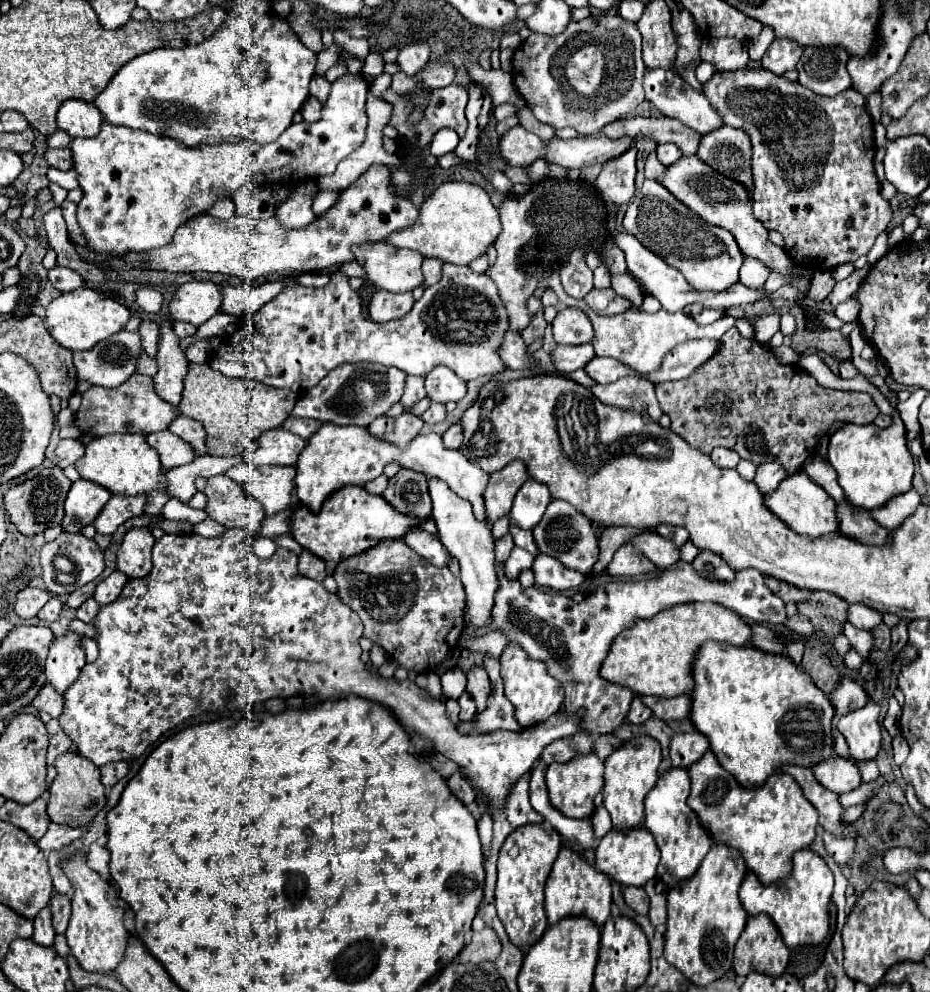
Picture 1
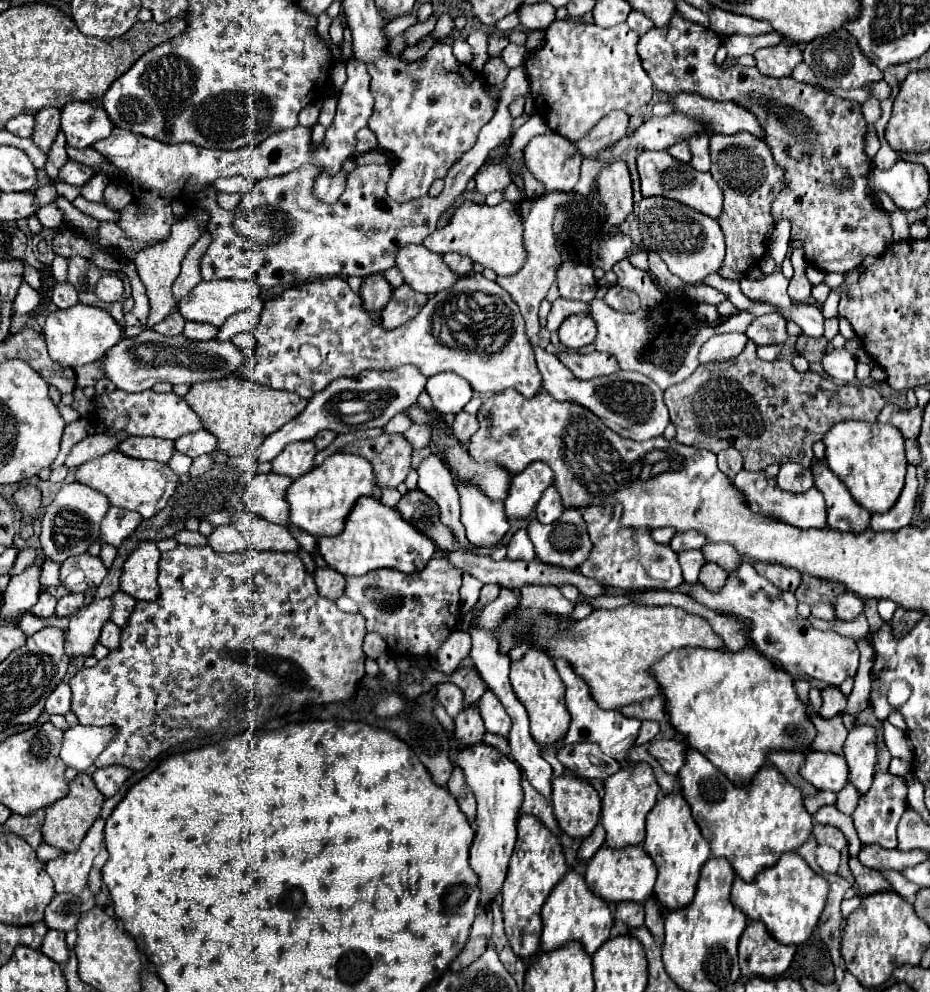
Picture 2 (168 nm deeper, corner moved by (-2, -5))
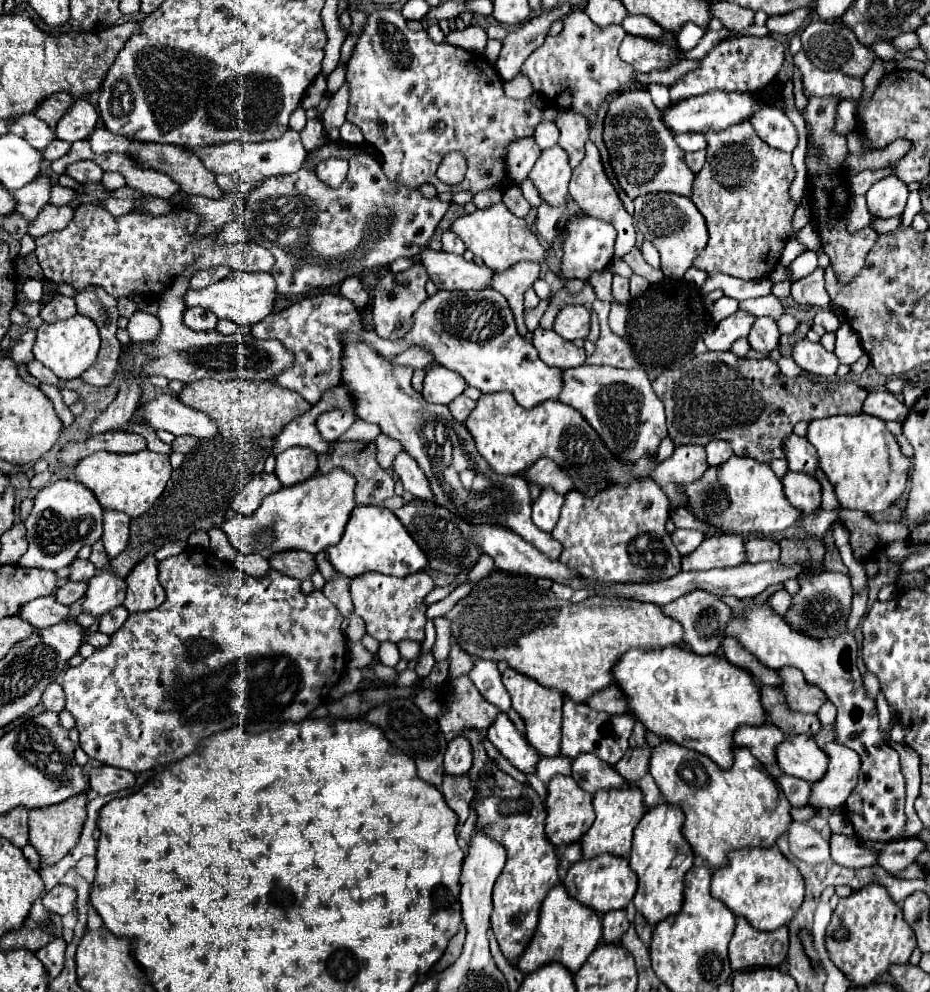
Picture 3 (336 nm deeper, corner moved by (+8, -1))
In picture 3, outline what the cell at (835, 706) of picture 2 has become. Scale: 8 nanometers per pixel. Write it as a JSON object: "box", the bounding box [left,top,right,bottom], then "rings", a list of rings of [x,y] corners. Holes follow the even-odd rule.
{"box":[780,668,826,714],"rings":[[[782,668],[780,676],[782,676],[780,688],[784,690],[790,708],[804,714],[818,714],[820,706],[826,702],[826,694],[822,694],[818,686],[806,682],[800,670]]]}

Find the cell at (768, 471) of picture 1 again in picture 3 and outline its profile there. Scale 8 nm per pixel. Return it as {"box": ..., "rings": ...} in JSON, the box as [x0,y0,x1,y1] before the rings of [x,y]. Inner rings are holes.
{"box":[782,470,820,514],"rings":[[[788,470],[782,478],[784,494],[792,506],[804,510],[804,514],[820,508],[820,484],[816,478],[810,478],[808,474],[798,474]]]}

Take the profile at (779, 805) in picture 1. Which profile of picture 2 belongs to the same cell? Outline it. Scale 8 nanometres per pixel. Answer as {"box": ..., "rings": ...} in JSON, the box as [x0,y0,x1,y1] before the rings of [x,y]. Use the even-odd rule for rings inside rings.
{"box":[678,748,812,882],"rings":[[[688,748],[688,762],[684,762],[684,766],[680,768],[678,782],[682,786],[684,800],[690,804],[692,814],[702,828],[702,834],[710,842],[712,856],[726,858],[730,862],[732,870],[736,872],[736,876],[740,876],[746,882],[754,880],[756,874],[762,872],[764,868],[774,866],[782,854],[798,850],[812,834],[812,816],[804,810],[800,790],[796,790],[796,786],[792,786],[772,764],[764,764],[760,768],[756,778],[752,778],[750,788],[746,788],[746,786],[736,788],[724,774],[720,774],[716,770],[716,766],[712,762],[708,762],[708,758],[704,758],[700,752]]]}

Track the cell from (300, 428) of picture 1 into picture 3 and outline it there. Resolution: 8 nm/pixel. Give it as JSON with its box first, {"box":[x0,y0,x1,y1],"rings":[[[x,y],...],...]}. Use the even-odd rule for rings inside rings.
{"box":[318,410,356,442],"rings":[[[332,410],[330,414],[322,414],[318,418],[318,432],[326,442],[336,442],[356,420],[352,414],[342,414],[340,410]]]}

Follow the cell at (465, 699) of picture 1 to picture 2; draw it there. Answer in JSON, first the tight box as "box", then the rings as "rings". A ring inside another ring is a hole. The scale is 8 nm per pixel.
{"box":[454,706,486,748],"rings":[[[474,706],[462,710],[454,718],[454,722],[456,722],[456,738],[460,742],[460,748],[468,748],[468,746],[474,746],[476,742],[482,742],[486,728]]]}

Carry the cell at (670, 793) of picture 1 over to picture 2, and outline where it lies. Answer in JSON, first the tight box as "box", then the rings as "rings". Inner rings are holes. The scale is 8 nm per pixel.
{"box":[644,794,710,912],"rings":[[[666,794],[650,810],[646,818],[644,850],[650,858],[654,858],[658,870],[654,896],[660,900],[660,904],[664,904],[664,908],[670,912],[688,906],[688,902],[692,902],[694,898],[700,870],[704,862],[710,858],[710,846],[706,838],[700,834],[700,828],[696,826],[690,806],[682,798],[682,794]]]}

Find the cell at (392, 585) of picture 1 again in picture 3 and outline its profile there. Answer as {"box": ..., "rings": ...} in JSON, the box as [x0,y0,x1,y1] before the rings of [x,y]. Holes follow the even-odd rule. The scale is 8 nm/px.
{"box":[350,570,436,642],"rings":[[[424,570],[394,578],[378,572],[366,572],[362,576],[352,578],[350,582],[350,594],[354,602],[354,612],[364,620],[366,632],[374,636],[376,640],[390,640],[390,642],[402,642],[402,640],[424,640],[424,624],[426,624],[426,610],[428,604],[424,604],[424,598],[434,590],[436,582],[432,576],[428,576]]]}

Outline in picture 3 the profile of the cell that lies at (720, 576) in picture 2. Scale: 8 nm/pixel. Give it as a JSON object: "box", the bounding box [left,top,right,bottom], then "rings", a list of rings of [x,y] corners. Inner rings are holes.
{"box":[662,590,730,654],"rings":[[[692,590],[680,596],[678,600],[670,602],[668,606],[662,606],[662,610],[666,610],[666,614],[670,614],[672,618],[678,618],[678,622],[682,620],[682,626],[686,630],[686,644],[692,652],[714,654],[720,648],[720,642],[724,640],[724,626],[730,620],[730,608],[724,602],[720,602],[720,598],[712,592]]]}

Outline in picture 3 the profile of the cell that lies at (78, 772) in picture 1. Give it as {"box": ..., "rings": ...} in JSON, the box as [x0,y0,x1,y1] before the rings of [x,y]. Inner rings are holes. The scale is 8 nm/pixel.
{"box":[28,792,88,866],"rings":[[[82,792],[82,794],[76,794],[76,796],[68,798],[66,802],[46,806],[46,808],[28,810],[30,844],[38,850],[40,858],[42,858],[42,866],[50,866],[50,864],[58,862],[62,856],[68,854],[70,848],[76,846],[76,842],[80,838],[82,824],[86,820],[86,804],[88,804],[88,794]]]}

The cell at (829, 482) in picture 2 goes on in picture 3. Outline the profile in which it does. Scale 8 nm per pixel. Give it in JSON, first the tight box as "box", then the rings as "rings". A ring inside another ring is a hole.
{"box":[784,434,820,476],"rings":[[[790,434],[790,438],[786,438],[784,446],[786,446],[786,458],[788,458],[790,470],[810,474],[810,476],[816,474],[816,470],[820,468],[818,466],[818,454],[806,438]]]}

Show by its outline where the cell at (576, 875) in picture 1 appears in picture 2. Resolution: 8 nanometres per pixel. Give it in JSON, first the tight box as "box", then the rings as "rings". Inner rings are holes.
{"box":[540,870,614,954],"rings":[[[570,870],[556,884],[556,888],[550,892],[548,900],[544,902],[542,924],[544,924],[542,940],[540,940],[542,952],[556,950],[556,948],[576,940],[584,946],[586,954],[594,954],[610,938],[614,916],[612,916],[608,904],[604,904],[602,898],[596,898],[596,894],[592,894],[588,890],[588,886],[584,886],[584,878],[580,874],[576,874],[574,870]]]}

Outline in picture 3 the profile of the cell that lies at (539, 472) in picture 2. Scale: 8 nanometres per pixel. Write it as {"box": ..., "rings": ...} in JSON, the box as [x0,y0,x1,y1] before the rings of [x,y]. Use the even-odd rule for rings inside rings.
{"box":[522,458,572,494],"rings":[[[540,458],[538,462],[534,462],[528,470],[522,472],[522,478],[528,484],[536,484],[538,488],[554,488],[558,494],[566,494],[572,486],[570,486],[570,478],[566,478],[566,474],[560,470],[560,466],[556,466],[554,460],[548,458]]]}

